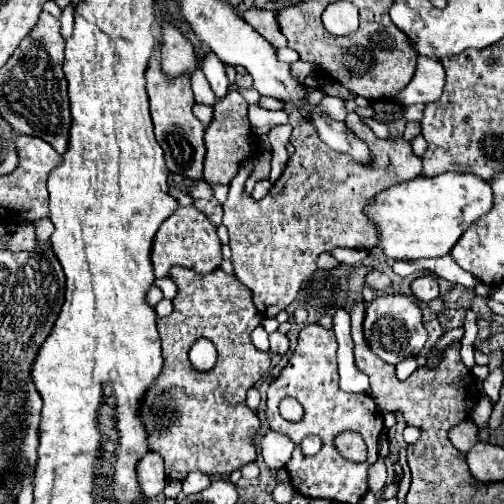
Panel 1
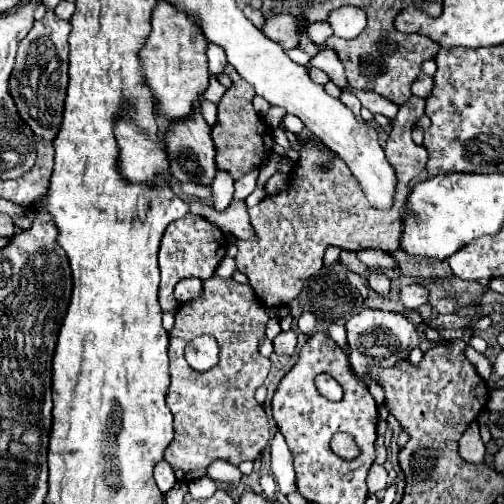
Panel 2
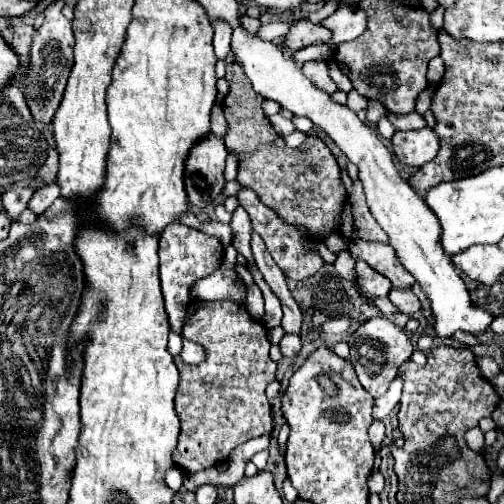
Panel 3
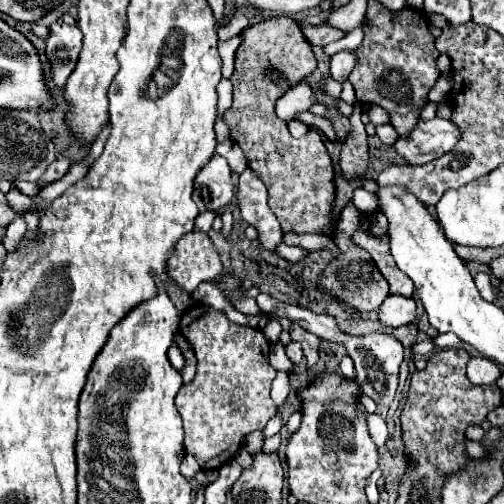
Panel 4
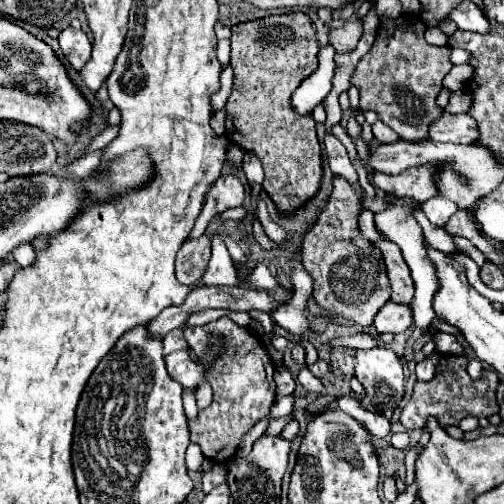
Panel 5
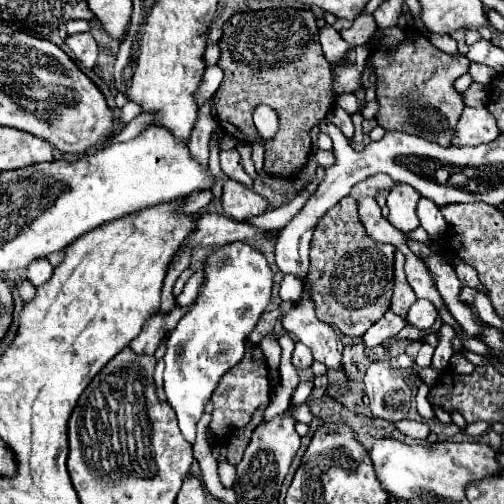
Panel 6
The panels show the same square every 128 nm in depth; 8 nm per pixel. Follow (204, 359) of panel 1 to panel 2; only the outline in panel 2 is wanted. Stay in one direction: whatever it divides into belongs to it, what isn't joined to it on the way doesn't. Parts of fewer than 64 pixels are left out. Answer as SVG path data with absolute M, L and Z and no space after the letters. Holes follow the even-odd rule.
M204 335L204 340L197 338L186 344L184 357L194 370L210 370L218 362L218 344L211 336Z

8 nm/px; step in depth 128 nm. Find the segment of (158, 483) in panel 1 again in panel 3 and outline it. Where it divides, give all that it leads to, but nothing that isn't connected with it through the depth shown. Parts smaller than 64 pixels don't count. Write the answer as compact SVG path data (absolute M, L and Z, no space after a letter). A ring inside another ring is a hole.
M172 468L168 474L166 474L166 484L174 490L174 492L178 492L180 490L180 486L182 486L182 472L180 472L180 468Z

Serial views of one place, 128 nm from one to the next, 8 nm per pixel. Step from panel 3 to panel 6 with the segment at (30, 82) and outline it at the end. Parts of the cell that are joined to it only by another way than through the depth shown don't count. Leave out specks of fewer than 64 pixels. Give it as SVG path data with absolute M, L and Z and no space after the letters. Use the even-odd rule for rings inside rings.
M90 32L68 36L68 38L66 38L66 44L70 46L70 50L74 52L74 56L76 56L86 68L94 68L94 66L96 66L98 44L96 44L96 40L90 36Z

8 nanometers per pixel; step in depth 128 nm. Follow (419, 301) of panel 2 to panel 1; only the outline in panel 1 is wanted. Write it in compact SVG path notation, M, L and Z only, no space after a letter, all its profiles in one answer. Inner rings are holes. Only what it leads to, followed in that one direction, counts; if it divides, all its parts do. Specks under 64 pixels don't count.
M422 276L412 282L412 296L420 302L430 302L438 298L438 282L432 276Z

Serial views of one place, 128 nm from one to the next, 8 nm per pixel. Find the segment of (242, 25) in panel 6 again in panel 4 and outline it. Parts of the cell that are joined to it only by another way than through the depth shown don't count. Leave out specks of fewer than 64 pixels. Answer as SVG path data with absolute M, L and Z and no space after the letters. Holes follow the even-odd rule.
M278 16L266 22L248 26L242 30L242 44L236 50L236 70L230 78L234 84L234 104L224 114L224 122L230 126L230 138L244 150L248 164L264 180L268 188L268 206L276 214L282 230L296 232L296 234L304 234L304 232L332 234L336 228L336 222L332 222L332 216L330 216L332 198L334 198L334 170L320 134L314 128L310 128L302 138L292 138L288 124L280 120L274 112L278 96L282 96L288 88L292 88L292 84L298 84L300 80L310 76L316 68L318 68L318 62L314 58L312 46L306 40L300 22L296 22L294 18ZM270 72L276 72L284 82L282 84L272 82L268 78Z

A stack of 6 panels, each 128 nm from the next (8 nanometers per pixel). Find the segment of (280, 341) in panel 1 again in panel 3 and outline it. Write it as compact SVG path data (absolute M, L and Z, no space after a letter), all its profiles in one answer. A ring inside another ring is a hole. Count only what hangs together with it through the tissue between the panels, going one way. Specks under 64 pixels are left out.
M286 334L286 336L282 338L282 342L280 342L280 350L282 350L282 354L284 354L286 358L296 356L296 354L302 350L300 336L296 336L296 334Z

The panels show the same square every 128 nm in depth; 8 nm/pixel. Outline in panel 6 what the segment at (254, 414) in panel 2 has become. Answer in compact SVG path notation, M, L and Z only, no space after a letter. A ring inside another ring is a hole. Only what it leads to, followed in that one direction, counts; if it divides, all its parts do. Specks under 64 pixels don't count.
M246 352L244 360L240 360L240 364L232 370L228 370L220 384L216 386L216 392L212 394L212 422L210 428L216 434L216 438L222 442L224 436L232 430L232 428L242 428L250 422L252 412L260 406L260 404L268 404L270 400L270 384L268 384L268 366L254 362L250 358L250 352Z

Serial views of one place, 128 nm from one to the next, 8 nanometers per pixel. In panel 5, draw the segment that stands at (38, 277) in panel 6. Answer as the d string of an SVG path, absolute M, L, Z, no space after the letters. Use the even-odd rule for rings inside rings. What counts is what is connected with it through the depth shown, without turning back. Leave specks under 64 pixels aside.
M22 244L20 248L16 248L16 250L12 252L12 256L14 256L14 260L16 260L22 268L26 268L28 264L30 264L30 266L34 264L34 260L36 260L36 250L34 250L34 246L30 246L30 244Z

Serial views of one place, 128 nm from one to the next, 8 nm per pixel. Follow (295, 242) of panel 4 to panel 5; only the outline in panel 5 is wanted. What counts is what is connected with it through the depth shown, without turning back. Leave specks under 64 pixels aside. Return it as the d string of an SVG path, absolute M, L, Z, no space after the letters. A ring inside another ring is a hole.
M258 198L258 212L256 212L256 214L258 214L258 220L260 220L260 224L262 224L262 228L264 228L264 232L266 232L266 236L268 236L270 240L274 240L274 242L278 242L278 244L286 240L284 228L270 218L268 208L266 208L266 202L264 202L262 198Z

